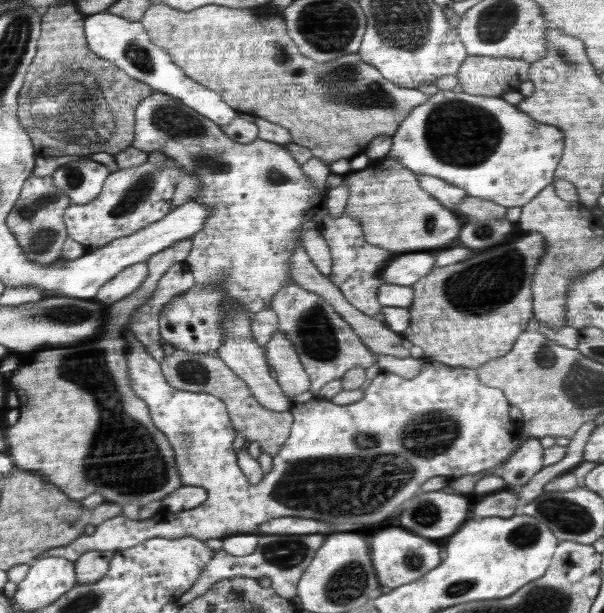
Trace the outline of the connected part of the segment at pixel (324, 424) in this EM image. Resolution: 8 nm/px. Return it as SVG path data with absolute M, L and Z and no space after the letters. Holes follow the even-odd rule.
M126 329L124 331L124 339L126 344L126 362L128 364L128 380L130 389L138 396L140 399L144 400L144 403L149 408L150 419L154 424L154 427L160 432L166 435L170 447L175 454L175 464L178 468L180 474L180 482L182 486L200 486L200 488L206 489L208 491L208 498L196 506L196 508L190 508L190 510L184 510L184 512L169 512L163 510L161 513L156 513L151 518L145 520L129 520L123 514L120 516L115 516L115 518L106 520L100 525L96 525L96 532L86 535L80 535L78 538L74 539L70 544L66 546L59 546L58 548L50 548L46 552L42 552L40 556L36 559L42 559L42 557L62 557L69 561L75 561L80 558L82 554L86 551L115 551L122 552L124 549L132 548L137 544L140 544L150 538L184 538L184 536L192 536L194 538L200 539L202 541L208 538L225 538L230 535L235 535L236 533L252 533L258 534L258 528L260 524L268 522L270 520L282 517L295 517L304 518L311 520L318 520L318 522L328 522L328 524L356 524L356 526L368 526L368 524L380 524L382 520L386 520L394 510L384 510L386 504L390 504L396 496L402 496L404 500L408 500L408 496L412 498L414 494L420 493L420 487L426 480L434 478L434 476L445 476L452 480L464 475L475 475L482 470L492 470L494 466L500 465L500 462L510 458L512 453L518 450L520 444L520 437L522 427L516 424L510 418L511 405L508 403L506 396L498 388L490 388L487 385L481 384L478 380L478 372L476 369L469 369L464 367L451 367L441 362L428 359L424 359L422 363L422 368L420 373L414 376L412 379L406 379L392 372L381 371L374 379L372 379L372 384L365 390L364 397L362 400L357 401L355 404L348 404L345 406L337 406L332 402L316 397L309 402L304 404L294 404L289 408L288 412L293 415L293 424L290 430L290 436L286 439L283 444L283 448L280 453L273 459L272 470L264 474L264 478L258 482L258 484L250 484L246 480L246 476L240 470L237 464L237 456L232 450L232 443L235 438L235 431L232 429L232 422L230 421L228 412L226 411L225 405L216 397L207 393L196 393L196 392L185 392L180 389L173 388L171 385L167 384L167 380L164 378L161 372L161 363L157 361L148 351L146 351L145 346L137 340L133 333ZM334 468L340 468L338 476L334 472Z

